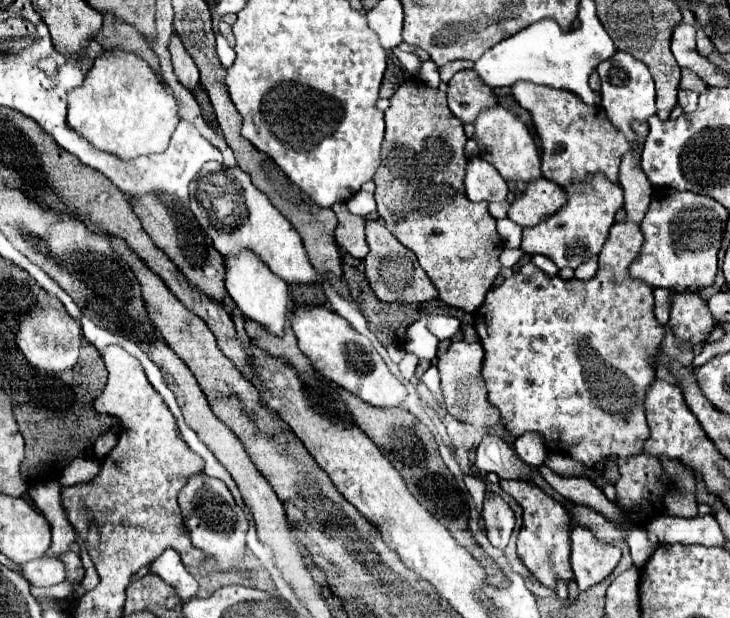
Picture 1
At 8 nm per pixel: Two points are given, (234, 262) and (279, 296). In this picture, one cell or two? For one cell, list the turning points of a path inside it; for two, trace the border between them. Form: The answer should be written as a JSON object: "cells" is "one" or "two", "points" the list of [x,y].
{"cells":"one","points":[[257,283]]}

